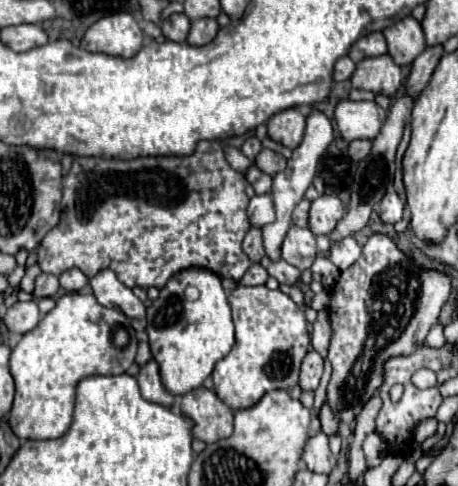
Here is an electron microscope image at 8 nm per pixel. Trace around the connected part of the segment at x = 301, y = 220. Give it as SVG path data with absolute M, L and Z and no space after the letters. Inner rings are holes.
M303 198L303 202L299 202L297 206L295 206L295 210L293 210L293 222L297 224L297 226L301 226L301 228L305 228L307 226L307 214L309 214L309 200L305 200Z

